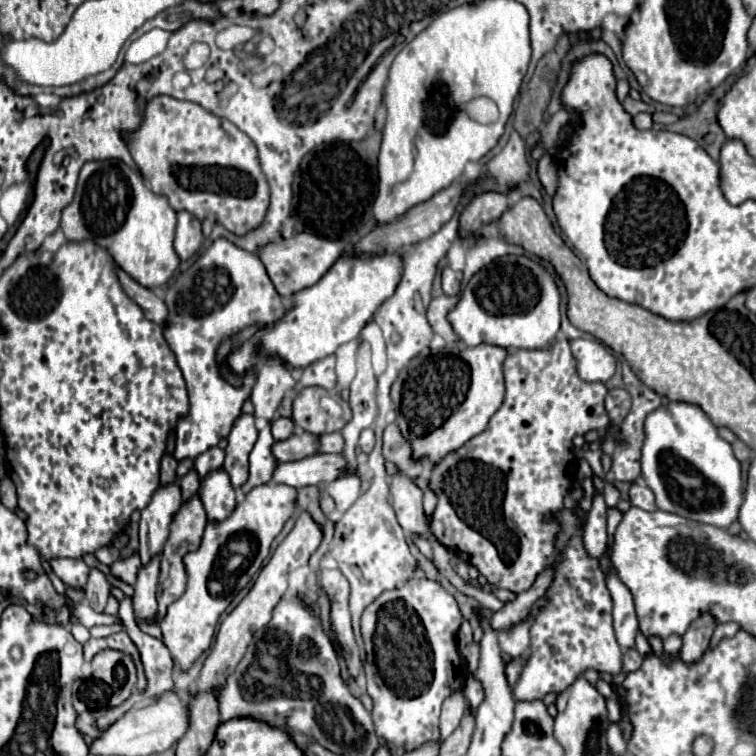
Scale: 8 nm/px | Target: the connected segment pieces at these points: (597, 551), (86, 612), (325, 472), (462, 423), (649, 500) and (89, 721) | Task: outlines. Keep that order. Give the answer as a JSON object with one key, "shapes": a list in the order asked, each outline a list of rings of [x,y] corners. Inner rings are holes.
{"shapes":[[[[596,493],[594,503],[592,503],[592,509],[590,509],[588,519],[586,519],[586,525],[584,525],[584,535],[582,535],[584,549],[594,559],[598,559],[606,551],[606,545],[608,545],[606,513],[608,513],[608,507],[604,503],[604,497]]],[[[80,603],[80,605],[76,607],[76,617],[78,617],[78,621],[80,621],[84,627],[88,627],[88,629],[94,627],[94,625],[112,625],[112,623],[118,621],[116,615],[100,615],[100,613],[92,611],[90,605],[86,605],[86,603]]],[[[312,455],[300,461],[290,463],[278,463],[272,483],[284,483],[290,487],[306,487],[306,485],[322,485],[330,483],[342,475],[358,475],[362,473],[358,469],[350,469],[346,459],[342,455]]],[[[492,345],[452,349],[438,355],[418,355],[406,367],[408,377],[400,389],[400,415],[396,425],[412,445],[412,459],[436,465],[448,453],[460,449],[474,435],[482,433],[490,417],[504,401],[502,361],[506,351]]],[[[632,483],[632,487],[630,487],[630,503],[634,507],[644,509],[644,511],[656,511],[658,509],[652,489],[646,485],[638,485],[638,483]]],[[[92,711],[84,712],[84,716],[78,716],[76,720],[76,727],[84,735],[84,737],[91,743],[96,737],[98,737],[98,731],[94,728],[93,722],[95,714]]]]}

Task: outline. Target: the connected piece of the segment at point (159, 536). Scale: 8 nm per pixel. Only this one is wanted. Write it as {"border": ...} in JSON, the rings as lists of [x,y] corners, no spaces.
{"border":[[[178,483],[160,487],[150,505],[142,511],[140,519],[140,561],[148,565],[152,557],[158,557],[164,549],[164,541],[168,541],[168,525],[172,517],[180,511],[180,487]]]}

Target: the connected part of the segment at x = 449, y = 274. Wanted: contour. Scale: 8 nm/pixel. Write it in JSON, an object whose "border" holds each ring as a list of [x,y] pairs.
{"border":[[[444,269],[442,271],[442,289],[446,295],[458,295],[460,293],[460,281],[462,281],[462,273],[454,273],[452,269]]]}

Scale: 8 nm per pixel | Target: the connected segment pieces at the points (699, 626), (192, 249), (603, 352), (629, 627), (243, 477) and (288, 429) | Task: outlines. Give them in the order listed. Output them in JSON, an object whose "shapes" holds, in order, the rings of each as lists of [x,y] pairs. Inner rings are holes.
{"shapes":[[[[702,615],[698,621],[690,625],[686,635],[682,637],[682,649],[680,649],[680,659],[688,665],[700,661],[704,651],[708,649],[710,637],[714,631],[714,621],[706,615]]],[[[180,211],[174,239],[174,249],[178,257],[182,261],[190,259],[192,255],[196,255],[200,245],[202,245],[202,223],[188,211]]],[[[574,339],[570,341],[572,355],[578,363],[578,375],[584,381],[606,383],[616,371],[616,359],[612,353],[594,339]]],[[[610,569],[610,575],[606,577],[612,601],[614,601],[614,631],[616,641],[622,649],[634,649],[634,639],[638,633],[638,621],[634,611],[634,601],[630,591],[620,583],[616,573]]],[[[240,415],[234,425],[226,447],[226,461],[224,471],[230,475],[232,487],[238,489],[248,481],[248,455],[256,443],[258,431],[254,427],[254,415]]],[[[280,417],[280,419],[272,421],[270,425],[272,425],[272,435],[274,435],[276,441],[286,441],[286,439],[292,435],[292,431],[294,431],[294,423],[292,423],[292,419],[284,419],[284,417]]]]}

